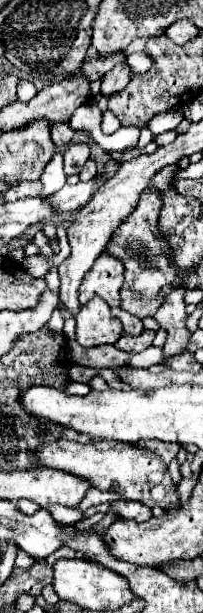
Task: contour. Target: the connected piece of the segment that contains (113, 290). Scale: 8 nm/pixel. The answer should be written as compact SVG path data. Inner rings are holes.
M102 253L92 269L86 273L82 285L80 285L80 303L88 303L94 297L102 297L110 307L120 305L120 287L124 281L124 265L110 257L108 253Z

